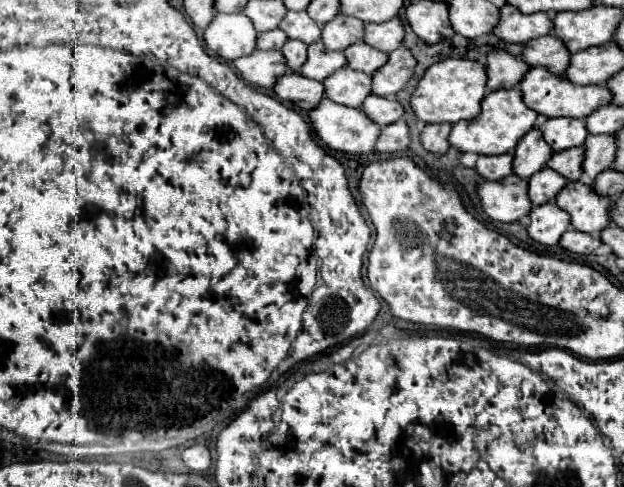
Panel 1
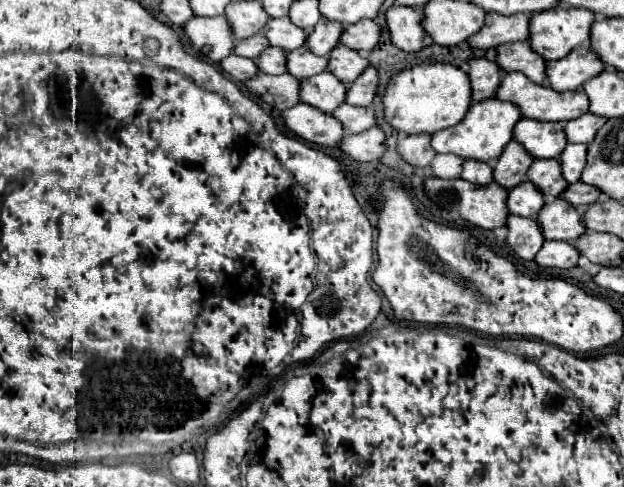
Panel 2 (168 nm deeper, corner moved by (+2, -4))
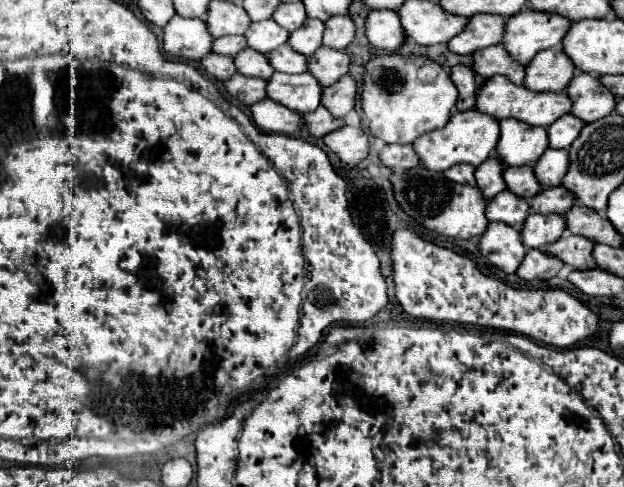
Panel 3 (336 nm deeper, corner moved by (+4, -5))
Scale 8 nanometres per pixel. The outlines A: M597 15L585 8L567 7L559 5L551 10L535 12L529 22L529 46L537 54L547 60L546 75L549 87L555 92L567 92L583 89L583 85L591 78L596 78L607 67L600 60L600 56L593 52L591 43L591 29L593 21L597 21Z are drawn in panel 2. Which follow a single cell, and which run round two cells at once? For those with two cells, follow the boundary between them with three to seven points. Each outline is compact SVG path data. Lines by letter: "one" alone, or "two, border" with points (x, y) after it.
A: two, border (589, 44), (585, 42), (577, 45), (564, 57), (547, 61)

